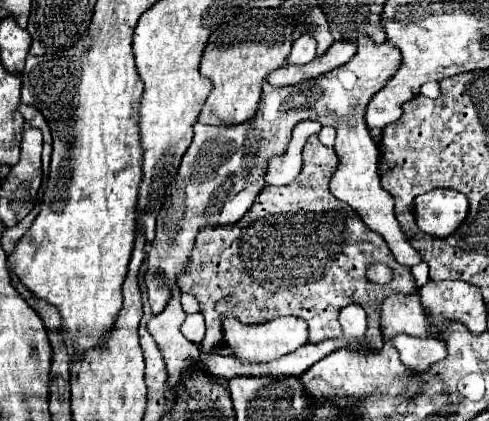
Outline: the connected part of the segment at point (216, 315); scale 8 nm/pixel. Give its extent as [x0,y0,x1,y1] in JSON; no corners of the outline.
[178,135,418,353]

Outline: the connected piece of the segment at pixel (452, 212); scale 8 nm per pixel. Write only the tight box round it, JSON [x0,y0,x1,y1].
[414,189,468,237]

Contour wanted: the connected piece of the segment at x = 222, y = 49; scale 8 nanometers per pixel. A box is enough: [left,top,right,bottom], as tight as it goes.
[198,9,292,125]

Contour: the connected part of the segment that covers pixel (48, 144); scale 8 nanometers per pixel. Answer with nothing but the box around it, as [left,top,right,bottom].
[20,103,52,177]

